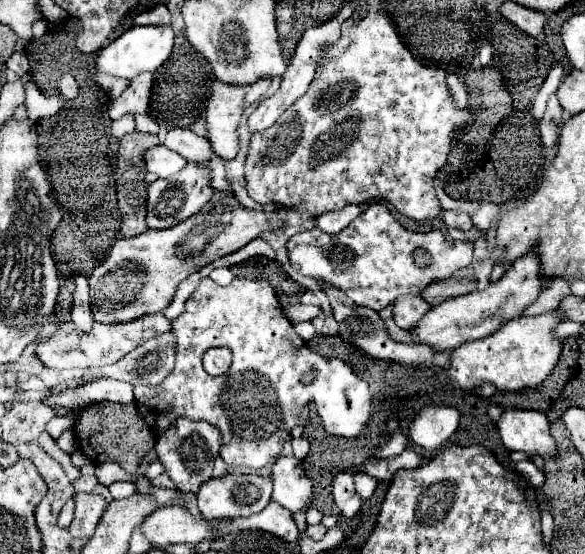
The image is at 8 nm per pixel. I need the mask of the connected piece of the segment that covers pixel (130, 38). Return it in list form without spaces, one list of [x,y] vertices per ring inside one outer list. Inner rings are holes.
[[[172,24],[166,26],[134,26],[126,30],[120,38],[116,38],[112,44],[100,50],[96,58],[96,68],[100,72],[112,74],[112,76],[122,76],[122,78],[134,78],[134,74],[140,72],[156,72],[170,56],[172,46],[174,46],[174,28]]]

